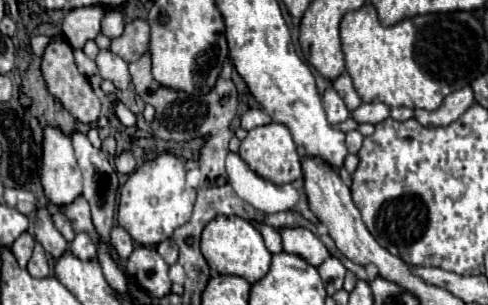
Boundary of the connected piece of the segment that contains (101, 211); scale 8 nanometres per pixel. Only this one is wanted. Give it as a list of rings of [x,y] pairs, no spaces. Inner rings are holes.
[[[73,130],[71,140],[73,140],[73,148],[75,148],[75,156],[77,156],[77,164],[79,164],[81,172],[83,172],[83,196],[85,196],[85,200],[87,200],[89,206],[91,206],[91,216],[93,216],[95,230],[97,230],[101,242],[107,246],[109,254],[113,254],[113,246],[111,246],[111,242],[109,242],[109,234],[111,234],[111,228],[113,228],[115,196],[117,196],[117,188],[119,188],[117,172],[115,172],[115,168],[109,164],[107,154],[105,154],[103,150],[95,148],[83,132]]]

